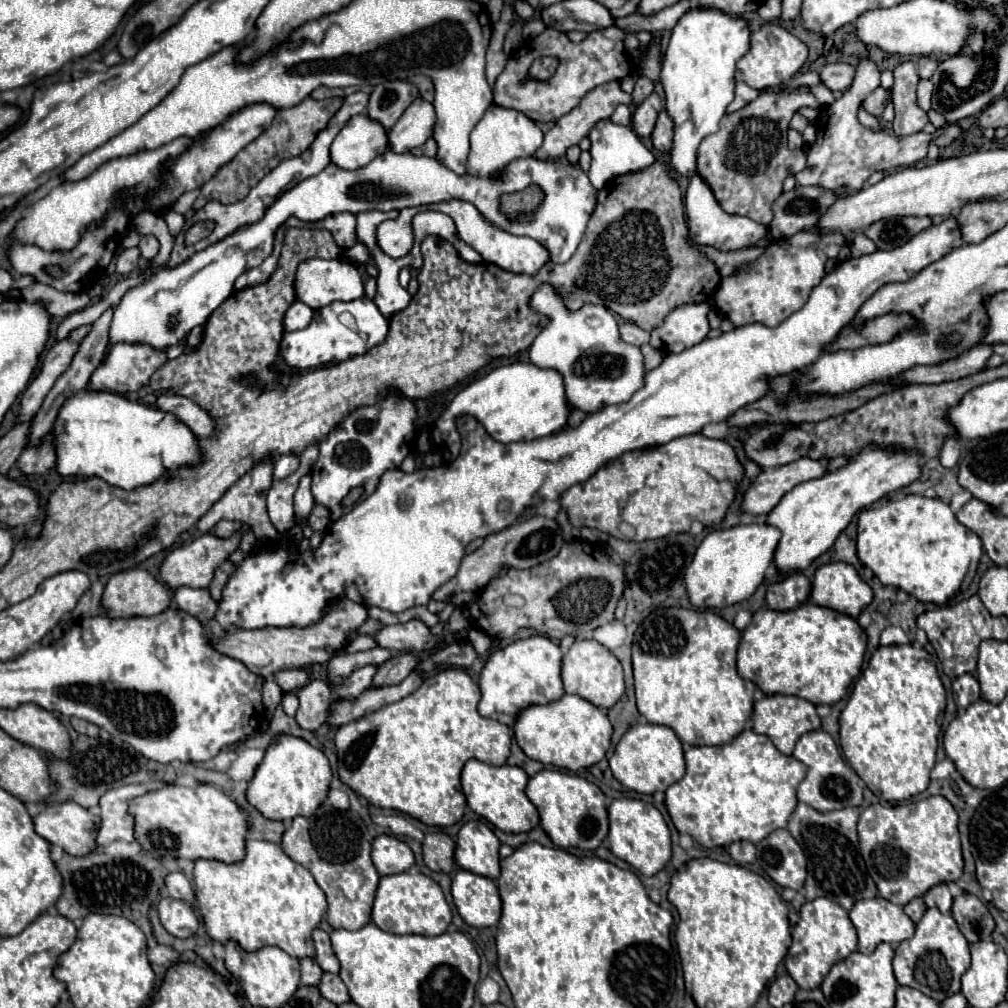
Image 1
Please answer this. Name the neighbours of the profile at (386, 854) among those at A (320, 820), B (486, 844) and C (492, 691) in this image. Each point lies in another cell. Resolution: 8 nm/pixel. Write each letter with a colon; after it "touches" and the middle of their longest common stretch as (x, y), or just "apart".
A: touches (371, 857)
B: apart
C: apart

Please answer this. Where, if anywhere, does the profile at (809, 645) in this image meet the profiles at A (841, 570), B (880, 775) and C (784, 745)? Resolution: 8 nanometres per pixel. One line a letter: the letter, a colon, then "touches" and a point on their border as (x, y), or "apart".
A: touches (833, 608)
B: touches (860, 673)
C: touches (792, 695)

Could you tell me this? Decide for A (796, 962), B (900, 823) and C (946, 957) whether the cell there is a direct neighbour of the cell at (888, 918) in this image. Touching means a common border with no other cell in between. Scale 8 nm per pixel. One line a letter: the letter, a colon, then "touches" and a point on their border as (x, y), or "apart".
A: touches (855, 929)
B: touches (890, 901)
C: touches (909, 937)

